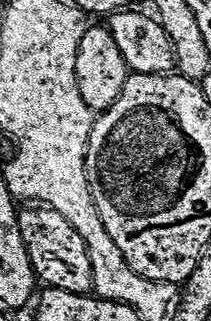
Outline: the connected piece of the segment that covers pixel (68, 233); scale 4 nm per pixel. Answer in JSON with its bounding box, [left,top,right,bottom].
[16,205,92,295]

